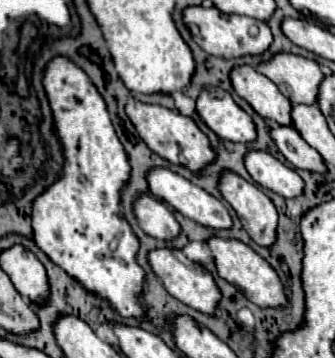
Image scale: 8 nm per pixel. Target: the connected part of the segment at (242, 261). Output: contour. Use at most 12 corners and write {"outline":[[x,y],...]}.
{"outline":[[208,240],[218,274],[260,308],[288,304],[276,270],[240,240]]}

